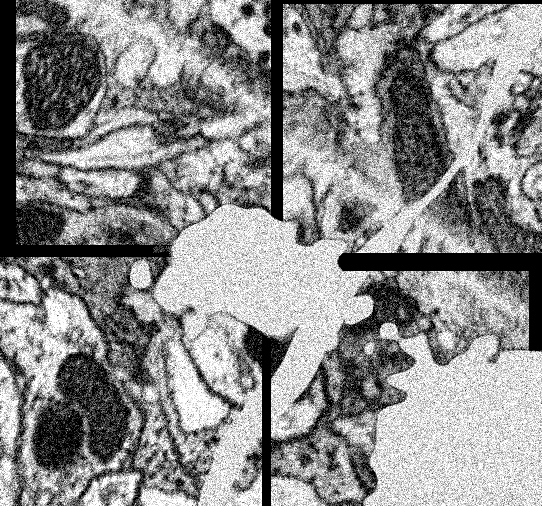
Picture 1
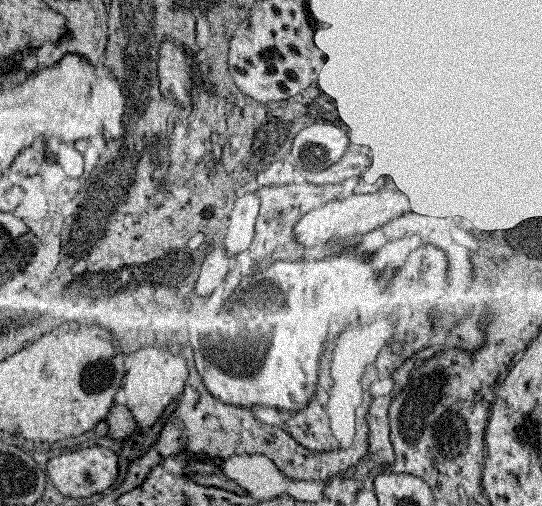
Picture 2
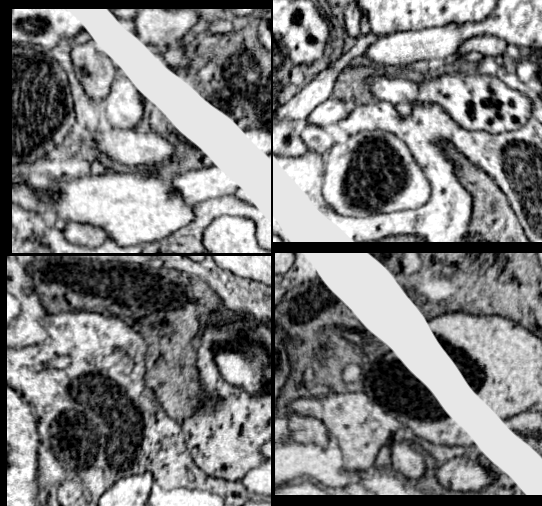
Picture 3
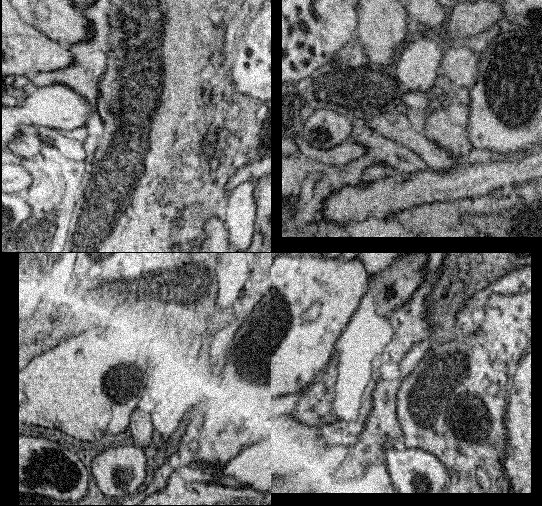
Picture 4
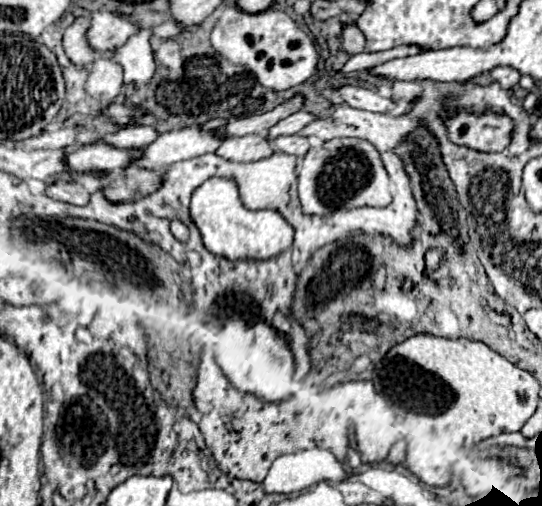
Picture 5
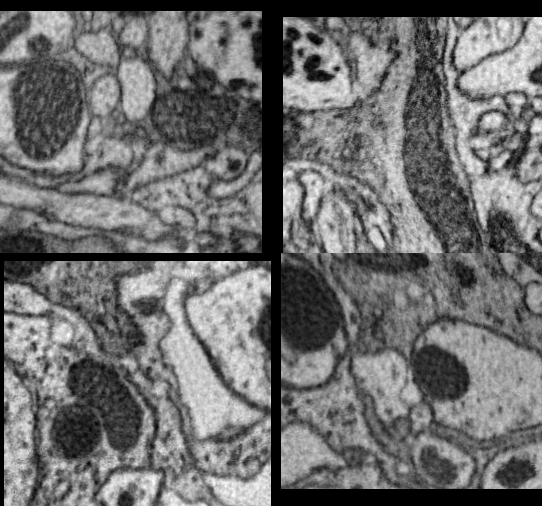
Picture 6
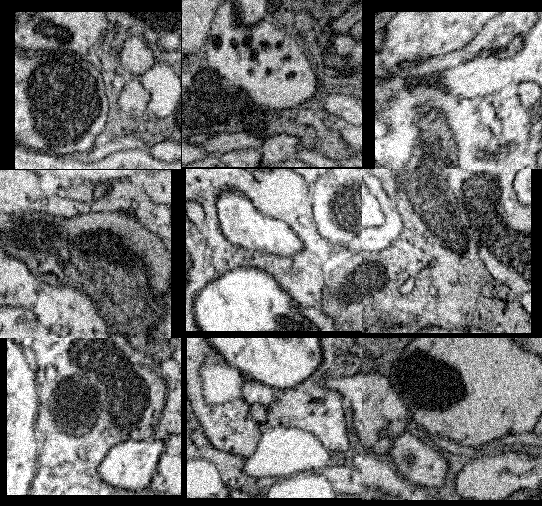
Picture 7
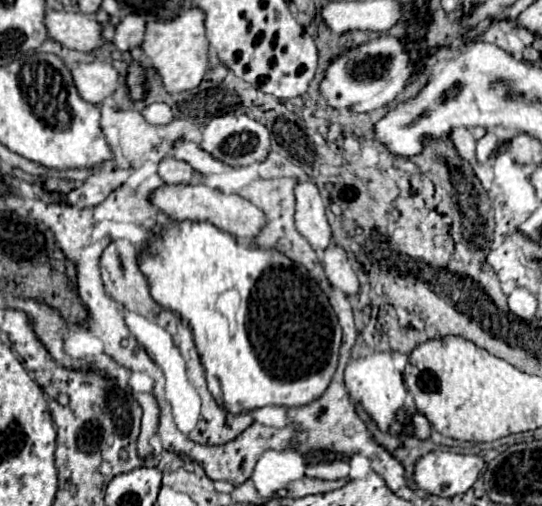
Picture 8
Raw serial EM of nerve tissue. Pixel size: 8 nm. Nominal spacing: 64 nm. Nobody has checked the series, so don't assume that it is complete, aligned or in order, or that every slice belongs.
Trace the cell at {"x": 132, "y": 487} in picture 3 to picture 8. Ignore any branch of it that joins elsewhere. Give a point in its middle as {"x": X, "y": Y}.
{"x": 133, "y": 495}

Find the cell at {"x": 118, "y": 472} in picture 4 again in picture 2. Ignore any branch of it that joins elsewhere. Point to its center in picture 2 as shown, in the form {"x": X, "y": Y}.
{"x": 79, "y": 474}

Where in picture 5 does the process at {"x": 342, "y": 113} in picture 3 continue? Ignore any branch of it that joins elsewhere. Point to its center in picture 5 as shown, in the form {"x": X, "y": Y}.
{"x": 297, "y": 121}

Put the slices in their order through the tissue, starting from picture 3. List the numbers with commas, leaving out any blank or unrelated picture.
3, 5, 7, 1, 6, 4, 2, 8

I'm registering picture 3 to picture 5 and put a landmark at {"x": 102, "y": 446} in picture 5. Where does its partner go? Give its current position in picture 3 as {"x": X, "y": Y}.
{"x": 94, "y": 450}

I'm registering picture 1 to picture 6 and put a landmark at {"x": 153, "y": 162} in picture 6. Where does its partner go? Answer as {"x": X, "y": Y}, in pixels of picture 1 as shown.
{"x": 177, "y": 129}

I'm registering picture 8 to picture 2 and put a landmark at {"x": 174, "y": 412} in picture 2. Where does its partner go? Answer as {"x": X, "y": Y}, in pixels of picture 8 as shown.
{"x": 353, "y": 418}

